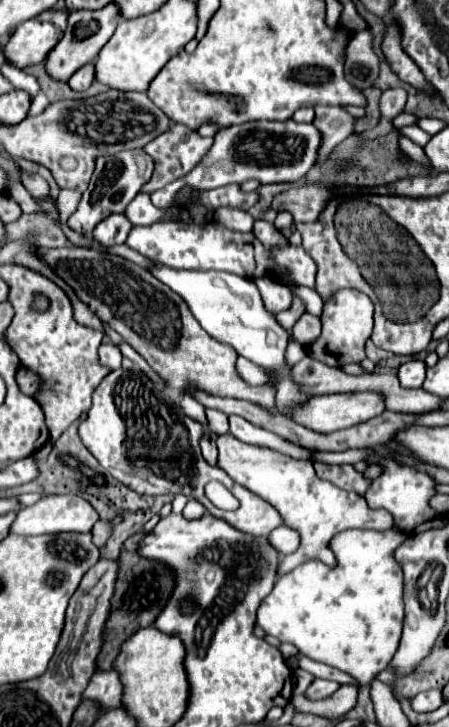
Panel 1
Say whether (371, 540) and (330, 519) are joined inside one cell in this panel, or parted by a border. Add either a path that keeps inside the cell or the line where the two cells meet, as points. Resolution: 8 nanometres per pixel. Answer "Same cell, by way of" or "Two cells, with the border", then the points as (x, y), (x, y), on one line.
Two cells, with the border (336, 567), (338, 561), (329, 547), (329, 543), (332, 542), (335, 535), (340, 534), (341, 531), (356, 528), (386, 531), (394, 526)

